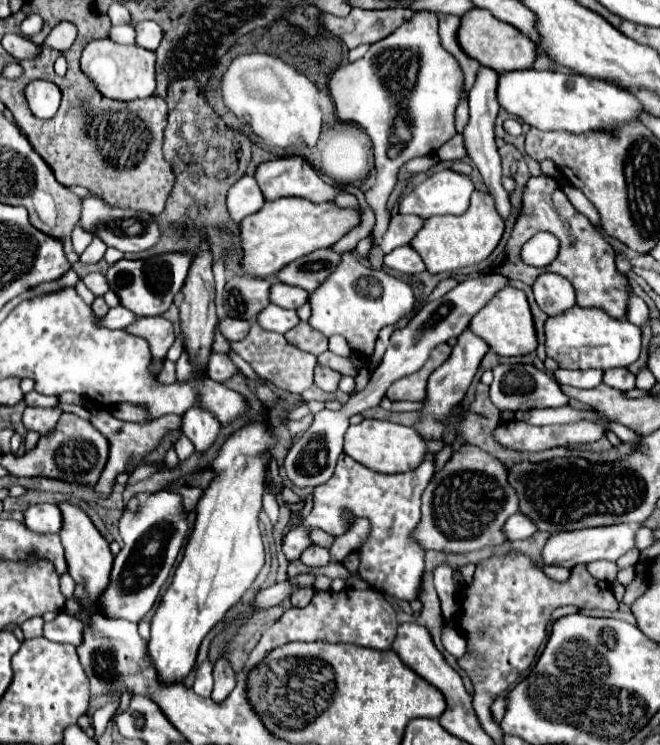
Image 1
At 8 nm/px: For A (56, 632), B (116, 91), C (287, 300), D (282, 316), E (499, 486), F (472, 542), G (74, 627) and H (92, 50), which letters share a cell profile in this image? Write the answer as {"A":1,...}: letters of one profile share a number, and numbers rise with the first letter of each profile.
{"A":1,"B":2,"C":3,"D":4,"E":5,"F":5,"G":1,"H":2}

